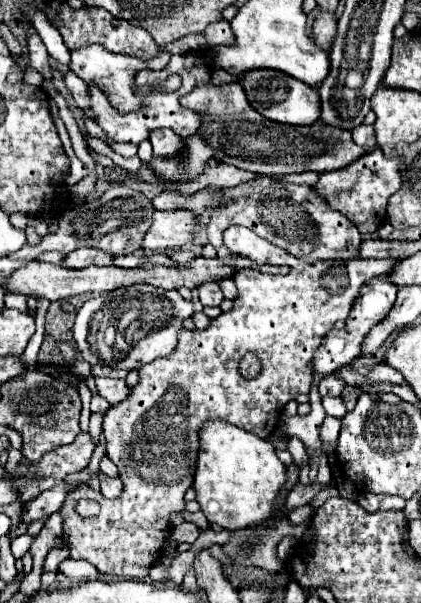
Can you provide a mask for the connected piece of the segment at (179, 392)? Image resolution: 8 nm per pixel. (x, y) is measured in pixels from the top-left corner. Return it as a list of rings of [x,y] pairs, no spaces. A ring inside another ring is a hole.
[[[351,258],[347,262],[339,262],[339,260],[333,260],[333,262],[315,262],[315,264],[309,264],[309,262],[303,262],[299,260],[297,266],[291,268],[291,272],[287,276],[273,276],[273,274],[263,274],[259,270],[253,270],[253,268],[241,268],[235,272],[235,286],[237,286],[237,298],[233,300],[233,310],[217,316],[215,320],[211,320],[211,326],[207,330],[199,330],[199,332],[189,332],[189,330],[181,330],[179,332],[179,346],[173,354],[165,356],[165,358],[157,358],[155,362],[139,368],[139,382],[137,386],[131,388],[131,394],[127,396],[127,400],[111,406],[105,414],[105,420],[103,420],[103,432],[105,432],[105,438],[107,438],[107,456],[113,460],[113,464],[119,468],[119,478],[123,480],[125,488],[123,488],[123,494],[115,500],[107,500],[103,496],[83,496],[87,492],[83,492],[85,488],[77,488],[73,490],[63,508],[61,508],[61,514],[63,514],[63,538],[65,542],[69,544],[71,548],[71,558],[73,560],[87,560],[91,562],[99,572],[103,574],[113,574],[113,576],[123,576],[123,578],[133,578],[133,580],[143,580],[147,574],[149,574],[149,568],[153,566],[153,562],[159,558],[159,550],[163,546],[163,540],[167,538],[169,534],[169,516],[173,512],[181,512],[185,510],[185,492],[193,486],[193,476],[195,476],[195,466],[197,466],[197,454],[199,454],[199,428],[209,422],[209,420],[225,420],[233,426],[239,426],[251,434],[257,434],[259,438],[269,438],[275,430],[277,430],[277,424],[279,424],[279,416],[281,416],[281,408],[289,402],[289,400],[295,400],[297,394],[309,394],[311,390],[311,384],[313,384],[313,356],[319,348],[319,344],[323,342],[325,334],[333,328],[333,324],[337,320],[345,320],[351,312],[351,306],[355,302],[355,298],[359,296],[359,290],[375,276],[383,276],[383,274],[389,274],[395,264],[399,260],[397,258],[383,258],[383,260],[363,260],[363,258]],[[247,352],[253,352],[259,360],[261,360],[261,372],[255,376],[255,378],[243,378],[241,372],[239,372],[239,362],[241,358],[247,354]],[[81,498],[89,498],[89,500],[95,500],[99,506],[101,506],[101,512],[97,516],[91,516],[91,518],[83,518],[77,514],[75,510],[75,504],[81,500]]]

